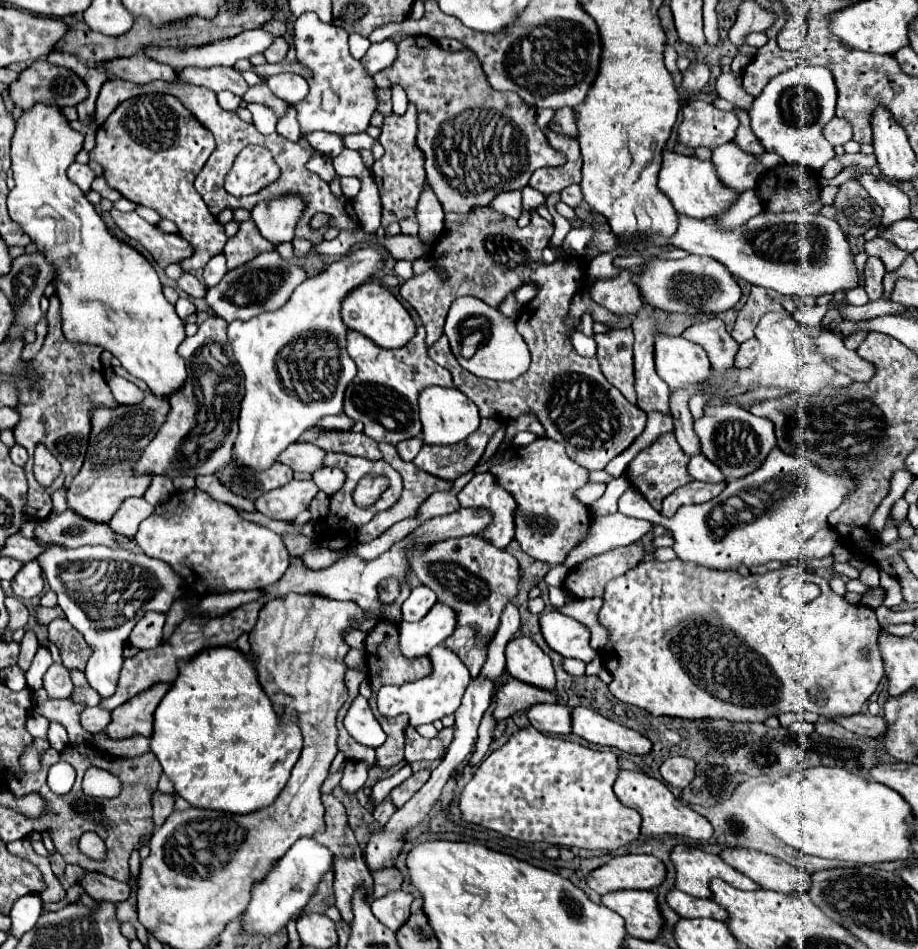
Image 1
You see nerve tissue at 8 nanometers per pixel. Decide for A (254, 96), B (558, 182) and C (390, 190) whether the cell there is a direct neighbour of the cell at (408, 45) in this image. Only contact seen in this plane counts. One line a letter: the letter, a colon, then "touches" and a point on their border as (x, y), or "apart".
A: apart
B: touches (550, 166)
C: touches (416, 139)

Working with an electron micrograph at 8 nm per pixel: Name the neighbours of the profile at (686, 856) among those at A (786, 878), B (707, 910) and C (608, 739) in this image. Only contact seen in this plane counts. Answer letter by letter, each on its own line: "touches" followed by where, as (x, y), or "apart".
A: touches (739, 871)
B: touches (691, 895)
C: apart

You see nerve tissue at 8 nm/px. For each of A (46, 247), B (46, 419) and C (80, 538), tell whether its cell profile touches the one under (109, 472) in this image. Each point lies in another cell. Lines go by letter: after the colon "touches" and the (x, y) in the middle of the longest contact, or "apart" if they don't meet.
A: touches (157, 395)
B: touches (90, 432)
C: touches (85, 517)

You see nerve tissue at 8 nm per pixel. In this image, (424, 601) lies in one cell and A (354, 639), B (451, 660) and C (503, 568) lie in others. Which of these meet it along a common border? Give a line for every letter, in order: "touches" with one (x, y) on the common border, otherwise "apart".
A: apart
B: apart
C: touches (429, 588)

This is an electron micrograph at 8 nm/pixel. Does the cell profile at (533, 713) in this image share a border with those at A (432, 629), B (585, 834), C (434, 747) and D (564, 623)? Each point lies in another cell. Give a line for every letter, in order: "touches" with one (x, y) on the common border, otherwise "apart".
A: apart
B: touches (541, 731)
C: apart
D: apart

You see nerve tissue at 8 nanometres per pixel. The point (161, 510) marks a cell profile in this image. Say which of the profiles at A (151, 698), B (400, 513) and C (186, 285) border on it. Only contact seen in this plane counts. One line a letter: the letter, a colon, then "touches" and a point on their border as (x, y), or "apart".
A: apart
B: apart
C: apart

